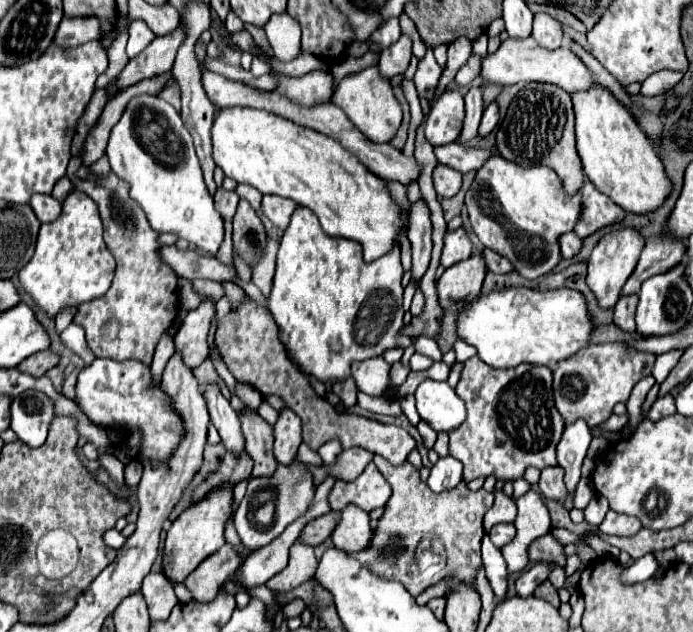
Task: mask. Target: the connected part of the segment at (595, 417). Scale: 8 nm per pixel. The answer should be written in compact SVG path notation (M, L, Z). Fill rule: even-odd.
M609 342L609 344L599 344L599 346L587 346L583 350L579 350L579 354L561 360L555 374L553 374L553 398L555 398L555 406L559 410L559 414L565 418L565 424L573 424L575 420L583 418L587 422L589 428L603 424L609 416L611 410L617 402L627 402L629 394L633 390L633 386L643 378L649 376L655 364L655 356L653 354L639 354L635 350L627 350L627 346L623 342Z

